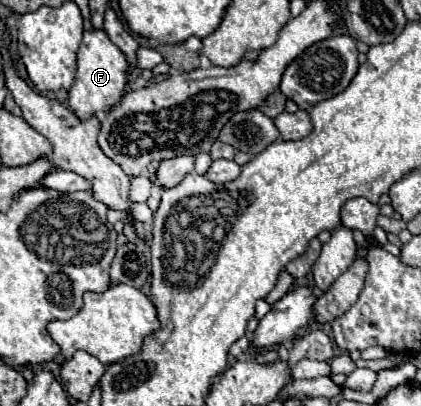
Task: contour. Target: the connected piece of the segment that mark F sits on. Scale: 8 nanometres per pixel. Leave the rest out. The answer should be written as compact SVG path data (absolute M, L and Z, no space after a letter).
M104 29L86 31L82 45L78 49L78 71L74 85L68 91L68 107L80 119L86 121L96 111L110 111L126 87L126 55L106 37Z

